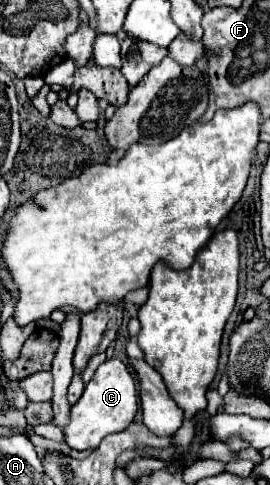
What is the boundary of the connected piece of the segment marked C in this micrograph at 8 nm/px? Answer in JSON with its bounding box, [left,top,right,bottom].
[63,358,139,450]

